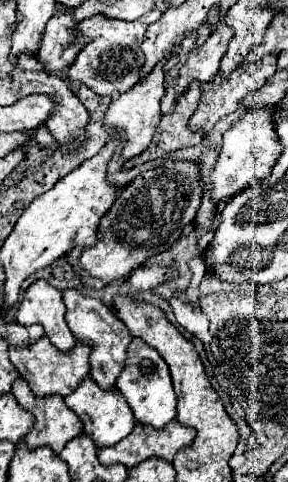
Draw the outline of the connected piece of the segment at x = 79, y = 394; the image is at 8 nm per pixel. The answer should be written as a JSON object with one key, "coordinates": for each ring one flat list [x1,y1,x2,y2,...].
{"coordinates":[[89,375,79,383,79,387,75,391,71,391,65,397,65,403,83,421,85,433,93,437,93,441,97,443,97,447,109,447,109,445,119,443,135,427,135,417,131,415,131,407,127,405,127,401,123,401,123,395,117,389,111,389,111,391,101,389,99,385,95,385,95,381]]}

